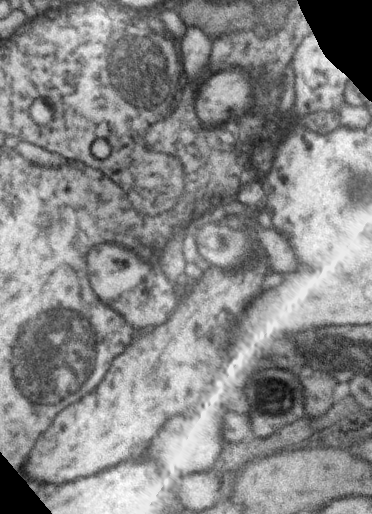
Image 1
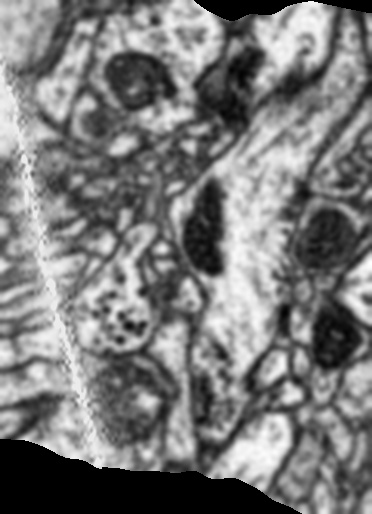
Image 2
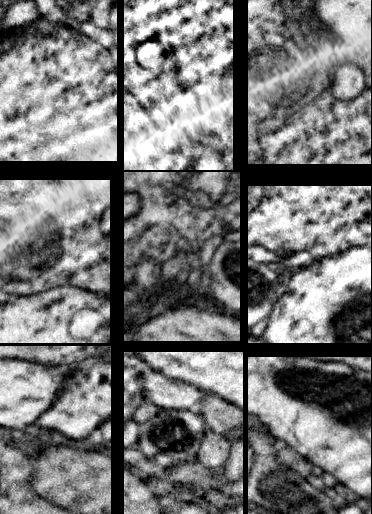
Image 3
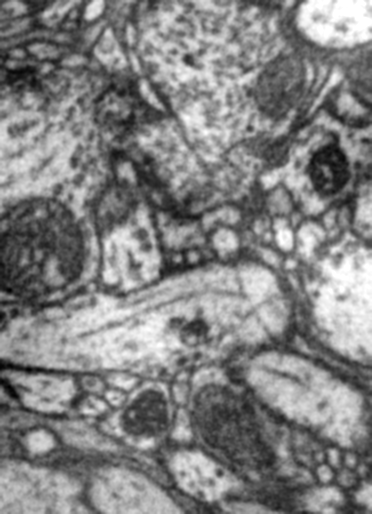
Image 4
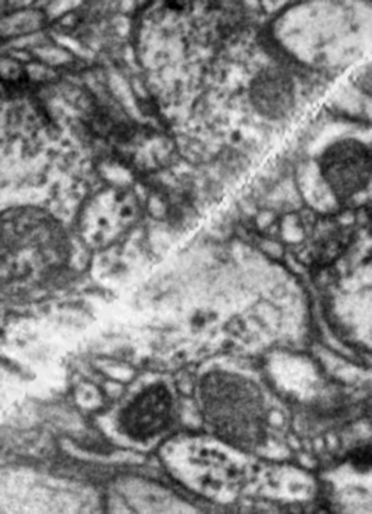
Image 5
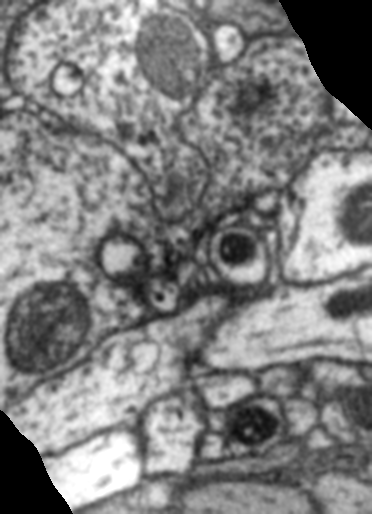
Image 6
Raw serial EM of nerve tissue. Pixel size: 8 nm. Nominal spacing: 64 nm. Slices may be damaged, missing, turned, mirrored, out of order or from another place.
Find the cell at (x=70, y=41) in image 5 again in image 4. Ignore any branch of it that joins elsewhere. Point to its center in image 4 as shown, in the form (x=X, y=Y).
(x=53, y=16)

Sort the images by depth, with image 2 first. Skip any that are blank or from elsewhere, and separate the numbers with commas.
2, 5, 4, 1, 6, 3

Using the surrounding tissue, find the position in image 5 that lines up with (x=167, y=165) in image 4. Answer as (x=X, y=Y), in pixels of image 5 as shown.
(x=160, y=176)

